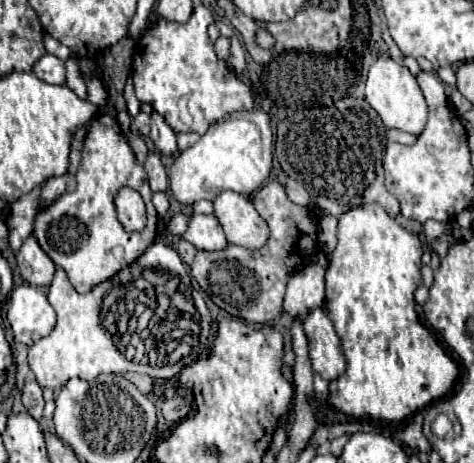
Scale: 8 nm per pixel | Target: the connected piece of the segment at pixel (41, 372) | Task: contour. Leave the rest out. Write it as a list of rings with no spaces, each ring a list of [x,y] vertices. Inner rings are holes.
[[[56,268],[54,280],[48,288],[48,302],[56,310],[58,322],[56,322],[54,330],[46,338],[38,340],[28,352],[30,368],[36,374],[36,380],[40,382],[40,386],[60,388],[70,378],[82,378],[82,380],[92,382],[98,374],[124,374],[124,372],[146,372],[152,378],[174,380],[188,362],[195,361],[195,355],[189,355],[175,364],[165,364],[160,368],[156,366],[156,370],[154,370],[152,366],[140,366],[140,364],[126,360],[124,354],[118,352],[110,332],[102,326],[102,318],[100,318],[102,298],[112,286],[114,286],[112,280],[106,280],[106,282],[94,286],[90,292],[80,294],[70,284],[66,272],[62,268]]]

